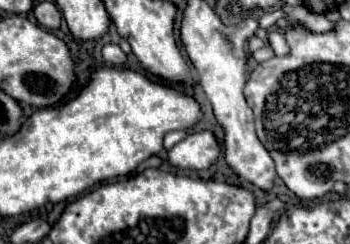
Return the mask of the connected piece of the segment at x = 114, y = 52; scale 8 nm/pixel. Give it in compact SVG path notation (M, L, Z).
M104 45L102 49L102 57L108 65L114 65L114 67L122 67L124 61L126 61L126 53L118 47L118 45Z

